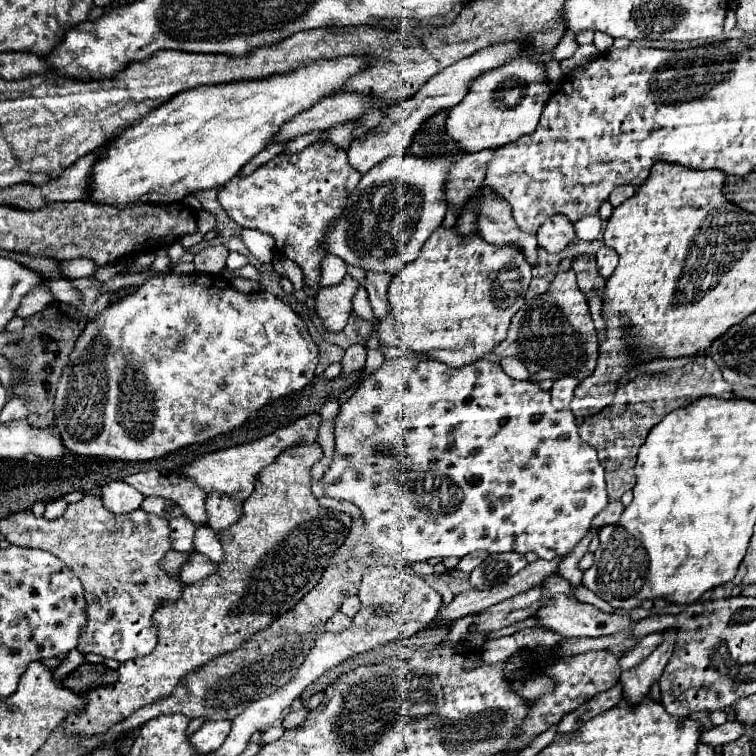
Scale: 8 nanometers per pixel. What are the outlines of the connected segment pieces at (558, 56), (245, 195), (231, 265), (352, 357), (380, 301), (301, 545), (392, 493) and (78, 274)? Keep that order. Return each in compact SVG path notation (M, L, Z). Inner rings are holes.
M567 30L565 36L561 38L561 42L557 44L555 52L553 52L553 60L557 60L557 62L567 60L567 58L571 58L571 56L575 54L577 48L579 48L579 44L577 44L577 40L575 40L575 34L573 34L571 30Z
M315 142L307 148L303 148L297 154L285 156L279 154L261 168L257 168L251 176L239 178L235 176L231 182L227 182L221 192L219 192L219 202L241 228L253 228L261 230L265 234L271 234L277 242L277 252L281 256L291 258L297 262L305 274L305 282L313 288L319 290L319 274L321 274L321 260L327 256L327 252L321 248L321 242L325 234L329 232L329 224L341 214L349 194L355 190L359 184L361 174L349 166L345 158L345 150L331 144L331 142Z
M229 252L229 256L227 256L227 268L229 270L239 270L239 268L243 268L247 264L249 264L247 256L243 256L239 252Z
M359 344L351 346L349 350L345 350L345 356L343 356L343 360L341 360L343 374L353 374L353 372L361 370L361 368L365 366L365 356L367 356L367 352L365 352L365 348L359 346Z
M365 272L365 288L369 294L371 308L377 318L389 314L389 302L387 302L387 288L389 288L389 274L373 274Z
M319 444L293 446L261 470L253 494L245 500L241 520L217 534L225 552L219 570L197 584L185 586L181 600L165 602L155 610L153 620L159 626L155 650L143 658L123 662L118 669L117 684L87 692L85 714L71 714L63 722L65 734L103 734L135 710L167 698L185 674L241 648L245 640L289 612L321 580L325 566L345 542L345 534L351 528L347 514L319 506L311 492L311 468L321 456L323 450Z
M419 358L385 360L383 366L375 374L371 374L351 396L351 400L345 402L339 410L339 416L335 418L335 454L329 470L323 476L323 484L327 496L353 502L361 510L371 536L383 550L399 554L403 560L411 562L421 562L435 556L463 558L475 550L519 554L535 552L539 554L539 558L553 560L555 556L569 554L587 534L591 520L607 506L605 470L597 458L597 452L579 438L573 412L555 410L551 406L551 394L541 390L539 384L513 380L501 370L497 362L491 362L487 358L463 368L449 368L441 362Z
M75 258L75 260L59 262L59 272L69 280L91 278L95 274L95 270L97 270L97 264L93 260L87 260L87 258Z

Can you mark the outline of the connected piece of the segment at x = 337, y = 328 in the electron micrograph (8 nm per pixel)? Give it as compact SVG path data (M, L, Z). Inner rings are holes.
M345 276L337 286L321 288L315 296L315 312L321 318L323 326L329 332L341 332L351 314L351 298L359 282L351 276Z

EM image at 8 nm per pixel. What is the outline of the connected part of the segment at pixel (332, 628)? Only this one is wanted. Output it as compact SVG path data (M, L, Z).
M337 612L329 622L327 622L327 630L329 632L341 632L341 630L345 630L347 626L349 626L349 618L345 616L345 614L341 614L341 612Z

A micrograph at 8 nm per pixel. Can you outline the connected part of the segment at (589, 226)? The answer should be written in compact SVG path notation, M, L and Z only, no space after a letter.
M593 214L593 216L585 216L579 222L575 222L575 232L581 240L595 240L601 232L601 226L603 226L601 218Z

